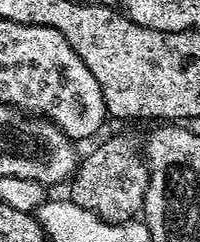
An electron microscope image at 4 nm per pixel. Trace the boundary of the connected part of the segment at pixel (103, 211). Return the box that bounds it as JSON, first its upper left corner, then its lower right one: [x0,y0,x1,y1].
[70,136,148,224]

